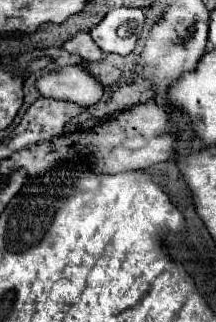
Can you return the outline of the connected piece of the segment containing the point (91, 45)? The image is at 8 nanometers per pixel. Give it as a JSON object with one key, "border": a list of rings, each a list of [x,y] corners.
{"border":[[[77,33],[75,39],[69,39],[65,45],[63,45],[65,51],[69,53],[75,53],[79,55],[81,59],[85,61],[99,61],[105,53],[95,45],[95,41],[91,39],[89,33]]]}

